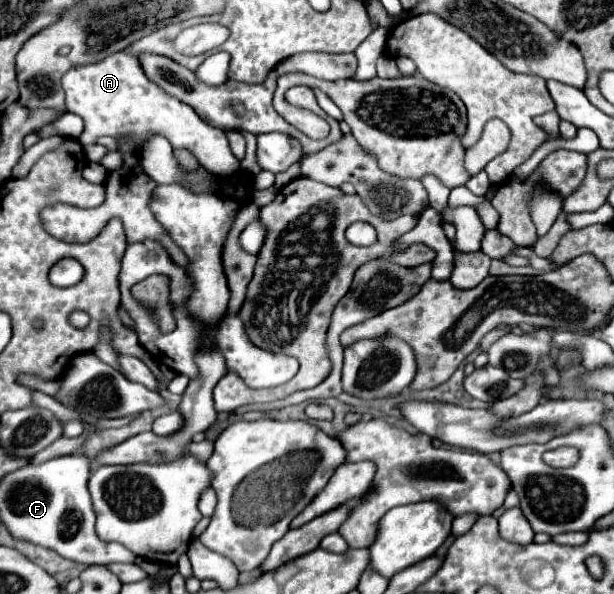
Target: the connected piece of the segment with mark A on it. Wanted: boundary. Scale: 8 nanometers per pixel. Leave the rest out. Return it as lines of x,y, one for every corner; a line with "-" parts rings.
125,51
111,53
111,57
105,57
95,65
71,67
63,75
61,85
67,99
67,111
81,115
85,121
85,131
81,133
79,141
93,143
97,137
109,135
117,141
117,151
123,155
123,165
107,173
107,179
103,183
107,199
101,205
101,209
109,217
119,217
123,221
127,243
157,239
167,247
173,261
185,267
189,263
187,255
151,213
149,201
153,197
153,189
157,187
157,183
145,173
141,165
141,153
151,135
163,135
173,145
173,149
187,149
199,161
199,165
211,171
213,175
229,177
235,175
241,167
239,159
229,149
225,131
207,125
189,105
161,91
155,83
151,83
145,77
139,59

